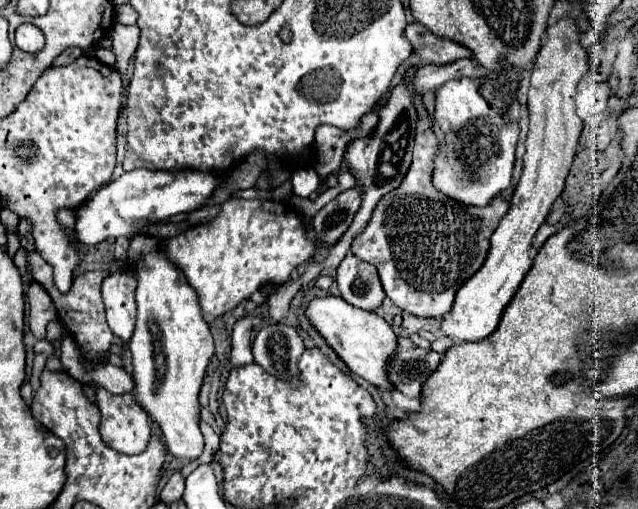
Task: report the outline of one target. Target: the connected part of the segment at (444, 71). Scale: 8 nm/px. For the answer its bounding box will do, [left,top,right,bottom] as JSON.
[268,59,488,321]

